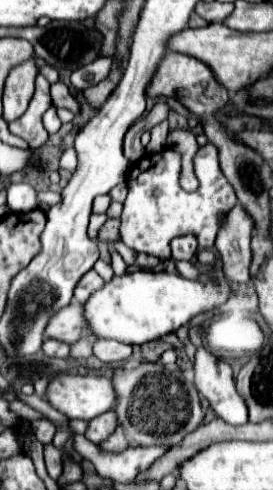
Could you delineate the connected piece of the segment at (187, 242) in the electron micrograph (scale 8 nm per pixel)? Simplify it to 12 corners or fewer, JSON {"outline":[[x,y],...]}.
{"outline":[[194,235],[171,241],[172,259],[190,261],[198,243]]}

